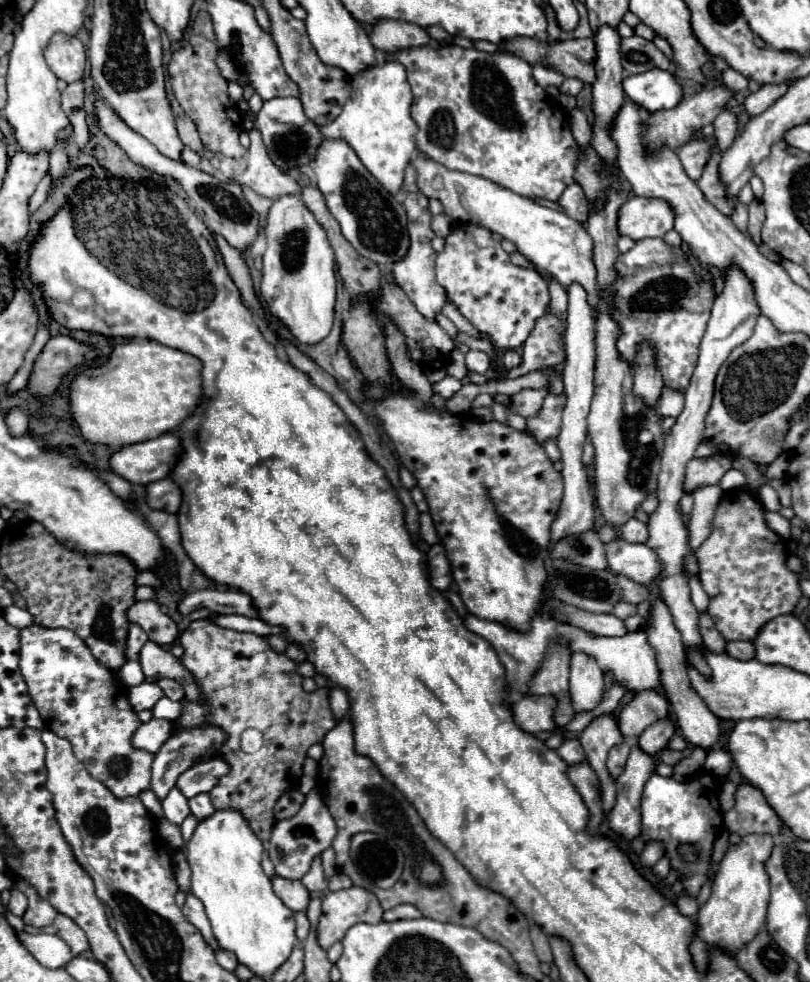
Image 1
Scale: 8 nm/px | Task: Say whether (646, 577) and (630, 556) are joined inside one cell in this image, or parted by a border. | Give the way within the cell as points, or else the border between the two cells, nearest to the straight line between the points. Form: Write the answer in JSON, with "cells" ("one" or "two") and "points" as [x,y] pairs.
{"cells":"one","points":[[648,560]]}

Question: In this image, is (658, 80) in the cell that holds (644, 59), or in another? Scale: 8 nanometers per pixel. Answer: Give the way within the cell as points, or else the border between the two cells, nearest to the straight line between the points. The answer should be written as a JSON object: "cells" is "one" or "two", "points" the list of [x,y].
{"cells":"two","points":[[624,76],[637,75],[646,71],[651,71],[655,68],[663,69],[664,71],[672,71]]}

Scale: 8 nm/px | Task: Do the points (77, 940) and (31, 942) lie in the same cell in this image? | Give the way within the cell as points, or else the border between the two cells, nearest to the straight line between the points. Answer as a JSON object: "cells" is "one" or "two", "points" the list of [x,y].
{"cells":"two","points":[[38,932],[58,935],[59,938],[66,941],[67,946],[70,946],[75,956]]}

